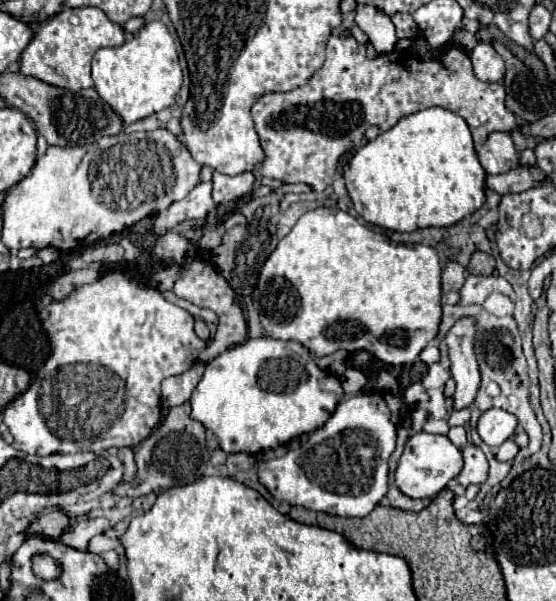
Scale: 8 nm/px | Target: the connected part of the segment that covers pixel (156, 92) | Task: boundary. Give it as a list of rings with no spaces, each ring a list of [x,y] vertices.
[[[159,20],[145,22],[123,46],[97,50],[93,56],[93,80],[99,96],[125,120],[125,124],[133,124],[153,112],[169,108],[181,88],[181,66],[167,26]]]

